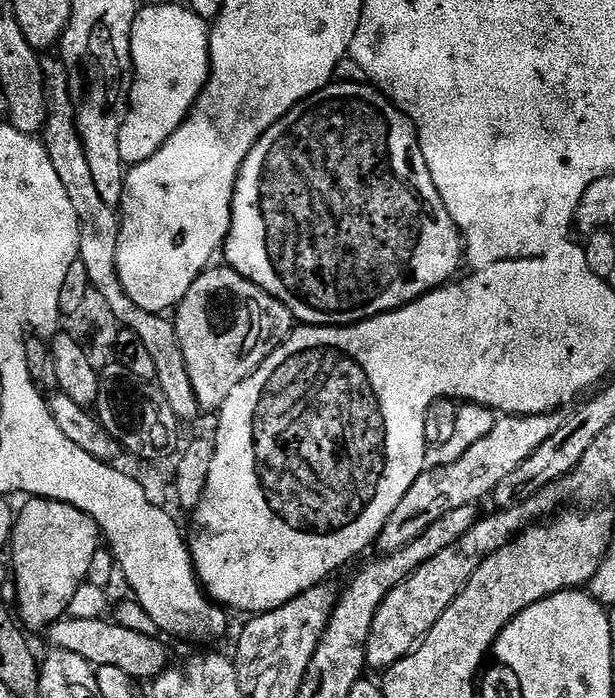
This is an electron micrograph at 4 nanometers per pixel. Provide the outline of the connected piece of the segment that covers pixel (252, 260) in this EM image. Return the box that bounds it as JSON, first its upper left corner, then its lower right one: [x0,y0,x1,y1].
[222,83,462,326]

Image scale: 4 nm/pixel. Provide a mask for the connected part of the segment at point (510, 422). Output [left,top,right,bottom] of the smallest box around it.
[379,414,561,554]

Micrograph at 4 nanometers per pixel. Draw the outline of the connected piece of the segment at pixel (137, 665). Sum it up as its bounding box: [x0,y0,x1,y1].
[46,618,170,682]

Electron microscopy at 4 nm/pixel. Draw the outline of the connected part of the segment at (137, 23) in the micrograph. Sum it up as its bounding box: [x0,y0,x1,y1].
[120,4,212,166]

